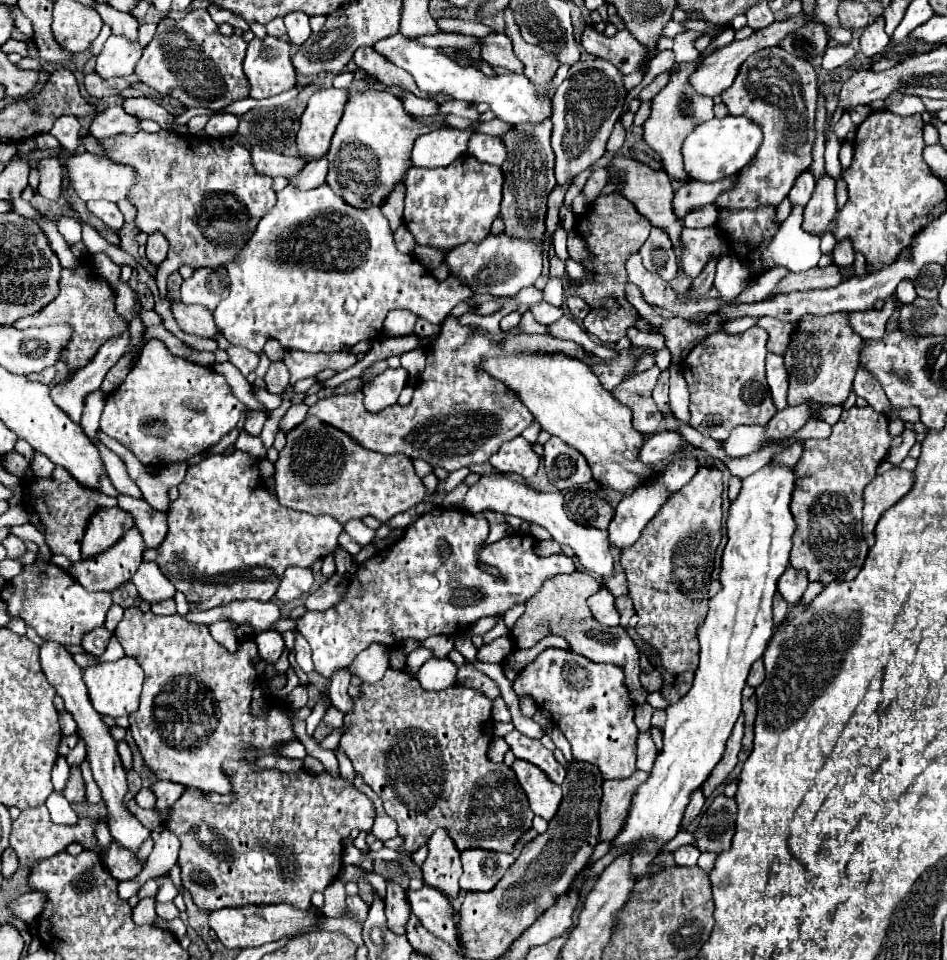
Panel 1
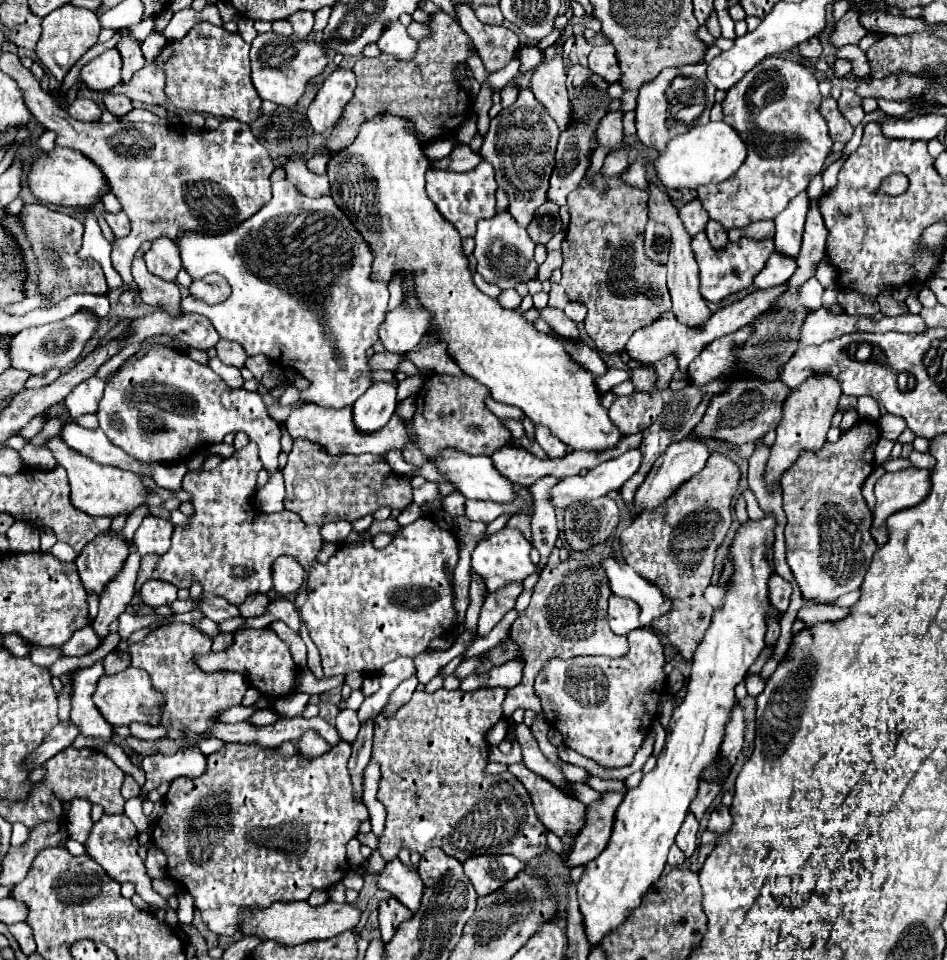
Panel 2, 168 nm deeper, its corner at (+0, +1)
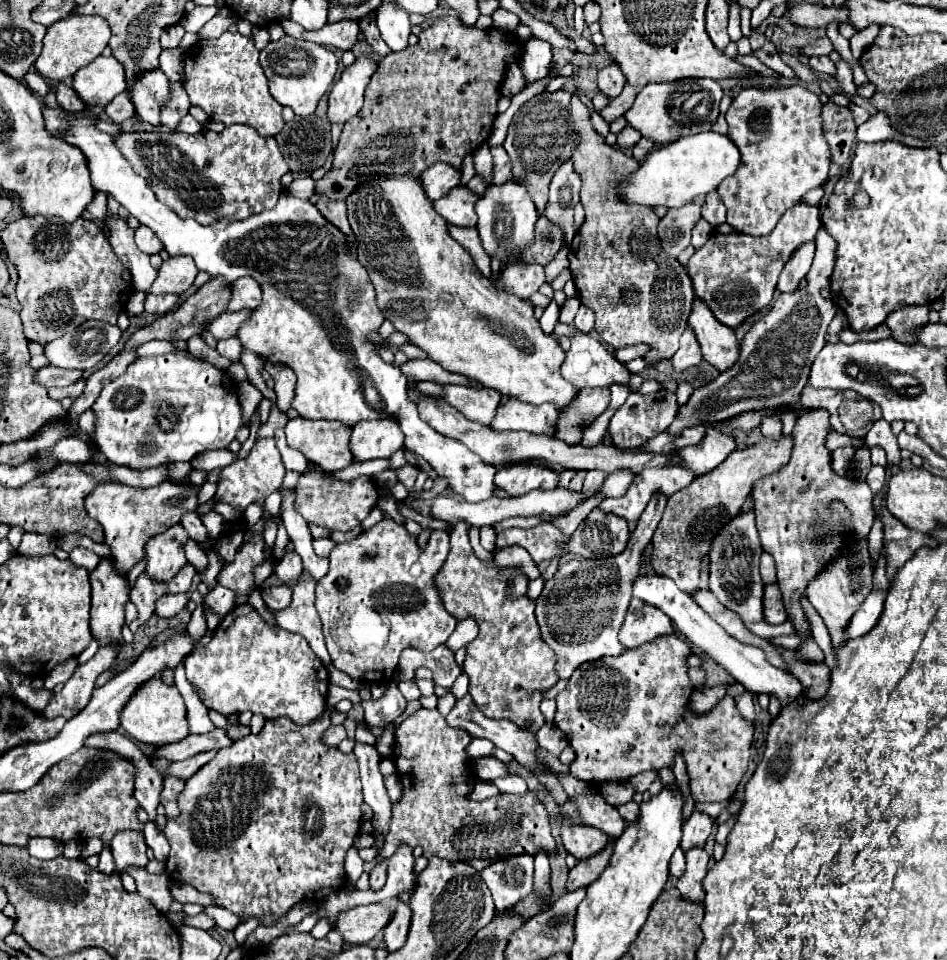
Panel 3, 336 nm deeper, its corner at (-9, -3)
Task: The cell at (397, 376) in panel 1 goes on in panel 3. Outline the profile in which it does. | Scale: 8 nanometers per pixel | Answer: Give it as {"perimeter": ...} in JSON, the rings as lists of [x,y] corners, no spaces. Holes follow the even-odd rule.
{"perimeter":[[[363,420],[353,428],[351,452],[357,462],[391,458],[399,448],[403,448],[403,432],[395,420]]]}

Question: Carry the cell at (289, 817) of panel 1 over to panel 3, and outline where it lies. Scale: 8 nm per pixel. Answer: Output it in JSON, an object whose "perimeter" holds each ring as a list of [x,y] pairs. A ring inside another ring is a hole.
{"perimeter":[[[329,706],[325,708],[323,718],[315,720],[315,724],[305,724],[303,728],[299,728],[299,724],[295,724],[293,720],[287,720],[287,718],[265,720],[265,726],[261,728],[259,734],[249,734],[245,738],[235,740],[233,746],[219,750],[217,756],[209,764],[205,764],[199,772],[195,772],[189,780],[185,780],[185,790],[177,798],[181,814],[173,820],[167,820],[167,826],[163,830],[163,834],[167,836],[167,840],[171,844],[171,852],[169,852],[167,864],[165,864],[167,878],[171,876],[171,880],[175,880],[175,882],[191,884],[199,892],[211,894],[221,908],[237,914],[241,918],[241,922],[247,922],[249,918],[257,918],[259,924],[265,928],[273,926],[279,918],[283,918],[297,902],[323,900],[331,892],[343,890],[347,886],[347,874],[343,868],[343,860],[345,860],[347,850],[353,846],[355,836],[359,834],[363,794],[361,794],[359,766],[357,766],[355,756],[343,754],[339,748],[329,748],[329,746],[321,744],[321,740],[319,740],[321,732],[327,728],[329,728]]]}

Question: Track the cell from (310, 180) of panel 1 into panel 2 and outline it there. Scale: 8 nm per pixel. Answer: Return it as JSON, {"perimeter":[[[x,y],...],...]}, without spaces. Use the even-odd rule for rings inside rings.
{"perimeter":[[[312,156],[308,162],[308,170],[314,174],[326,174],[326,164],[328,164],[328,156]]]}

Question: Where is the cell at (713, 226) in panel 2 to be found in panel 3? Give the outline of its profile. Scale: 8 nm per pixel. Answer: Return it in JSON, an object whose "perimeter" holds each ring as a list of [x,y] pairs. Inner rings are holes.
{"perimeter":[[[717,192],[707,194],[705,206],[703,206],[703,218],[705,218],[709,224],[713,224],[715,228],[725,222],[725,206],[723,206],[723,202],[719,200]]]}

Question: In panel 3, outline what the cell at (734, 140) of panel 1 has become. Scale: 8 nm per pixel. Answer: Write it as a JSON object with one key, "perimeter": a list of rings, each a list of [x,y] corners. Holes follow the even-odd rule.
{"perimeter":[[[699,132],[693,136],[683,136],[671,144],[653,150],[641,168],[619,186],[621,198],[629,204],[645,206],[667,206],[679,208],[701,194],[717,190],[717,186],[739,168],[739,150],[727,134]]]}

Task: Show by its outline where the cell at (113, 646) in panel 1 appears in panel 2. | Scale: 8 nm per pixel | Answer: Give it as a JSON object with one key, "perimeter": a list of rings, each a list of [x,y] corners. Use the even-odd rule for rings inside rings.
{"perimeter":[[[120,614],[120,618],[118,618],[118,622],[120,622],[120,628],[118,628],[118,632],[120,632],[120,636],[122,636],[122,640],[126,640],[132,632],[136,632],[136,630],[140,630],[140,628],[144,628],[144,626],[150,626],[150,624],[156,624],[156,622],[160,622],[160,620],[164,620],[162,616],[146,616],[146,618],[140,618],[140,616],[132,616],[132,614]]]}

